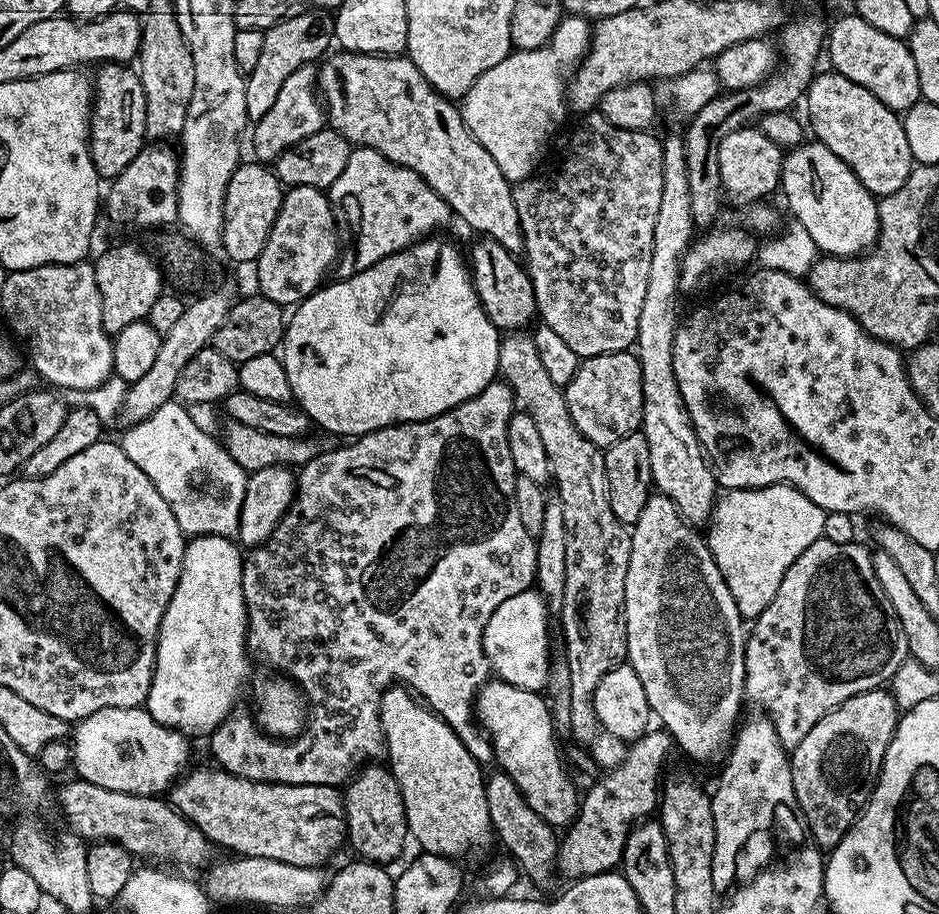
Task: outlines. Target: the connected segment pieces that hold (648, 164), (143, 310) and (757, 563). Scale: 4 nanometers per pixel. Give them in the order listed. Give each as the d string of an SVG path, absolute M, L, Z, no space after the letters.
M599 110L587 113L581 120L569 134L556 165L549 172L541 171L519 181L512 197L514 206L518 206L518 222L524 235L522 256L533 282L539 319L555 330L574 354L587 358L627 352L635 345L642 302L646 302L646 282L650 282L654 222L662 202L664 146L651 136L651 131L622 130Z
M116 244L95 258L98 293L101 294L102 326L107 333L121 332L130 326L130 322L145 319L150 306L154 306L154 298L160 296L161 265L153 253L152 256L136 244Z
M790 484L721 491L706 528L708 549L745 621L755 621L770 606L786 570L814 542L825 535L826 513Z

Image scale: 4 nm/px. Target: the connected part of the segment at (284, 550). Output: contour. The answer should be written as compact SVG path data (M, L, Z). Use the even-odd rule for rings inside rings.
M494 382L490 386L486 386L486 390L482 390L482 394L478 394L474 398L470 398L466 402L462 402L458 406L454 406L450 410L446 410L442 414L438 414L429 420L415 420L409 424L391 424L389 428L379 428L373 432L368 432L364 436L357 436L345 448L332 448L329 450L321 450L314 459L306 462L299 469L296 477L296 497L292 499L292 504L286 510L286 514L278 522L278 526L272 531L272 536L265 544L255 545L251 549L252 553L247 553L244 569L242 570L242 594L246 598L246 610L248 611L248 647L253 653L256 652L269 664L270 667L276 668L277 673L283 674L287 679L291 680L297 688L304 694L306 701L306 723L301 728L297 736L291 738L273 738L264 732L259 724L251 715L239 716L233 714L224 719L217 728L207 737L208 748L212 751L212 756L217 765L223 768L224 771L241 776L242 778L250 778L254 782L266 782L267 784L317 784L318 786L340 786L345 783L357 771L358 766L365 762L376 762L385 755L384 747L384 727L380 724L380 698L387 688L403 686L411 690L419 699L423 700L436 715L441 716L446 722L446 726L450 726L450 730L454 730L454 734L458 734L458 738L462 738L462 746L466 746L466 750L470 750L470 754L475 758L481 766L491 765L495 761L496 755L492 749L492 740L488 733L480 727L475 715L474 705L476 696L480 692L481 686L488 683L490 679L490 665L484 649L484 627L486 622L490 622L490 614L494 610L498 610L498 606L502 606L502 602L506 602L506 598L514 598L514 594L522 594L529 591L533 587L536 578L536 541L526 530L526 526L522 526L522 518L518 518L518 506L514 506L514 482L516 481L516 467L514 466L514 458L510 458L510 442L506 442L506 426L510 426L510 418L514 411L514 397L511 388L503 382Z

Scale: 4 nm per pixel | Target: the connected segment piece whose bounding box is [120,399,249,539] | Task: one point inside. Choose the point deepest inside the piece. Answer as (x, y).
(204, 486)

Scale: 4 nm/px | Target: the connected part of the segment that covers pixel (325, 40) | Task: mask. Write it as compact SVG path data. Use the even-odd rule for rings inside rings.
M305 10L299 16L288 16L268 29L264 33L262 54L258 57L258 63L254 65L252 72L247 73L244 82L249 121L260 120L262 114L266 114L270 106L274 106L274 102L278 99L278 90L282 90L286 78L290 78L290 74L298 70L298 66L319 61L333 47L333 44L334 20L324 10Z

